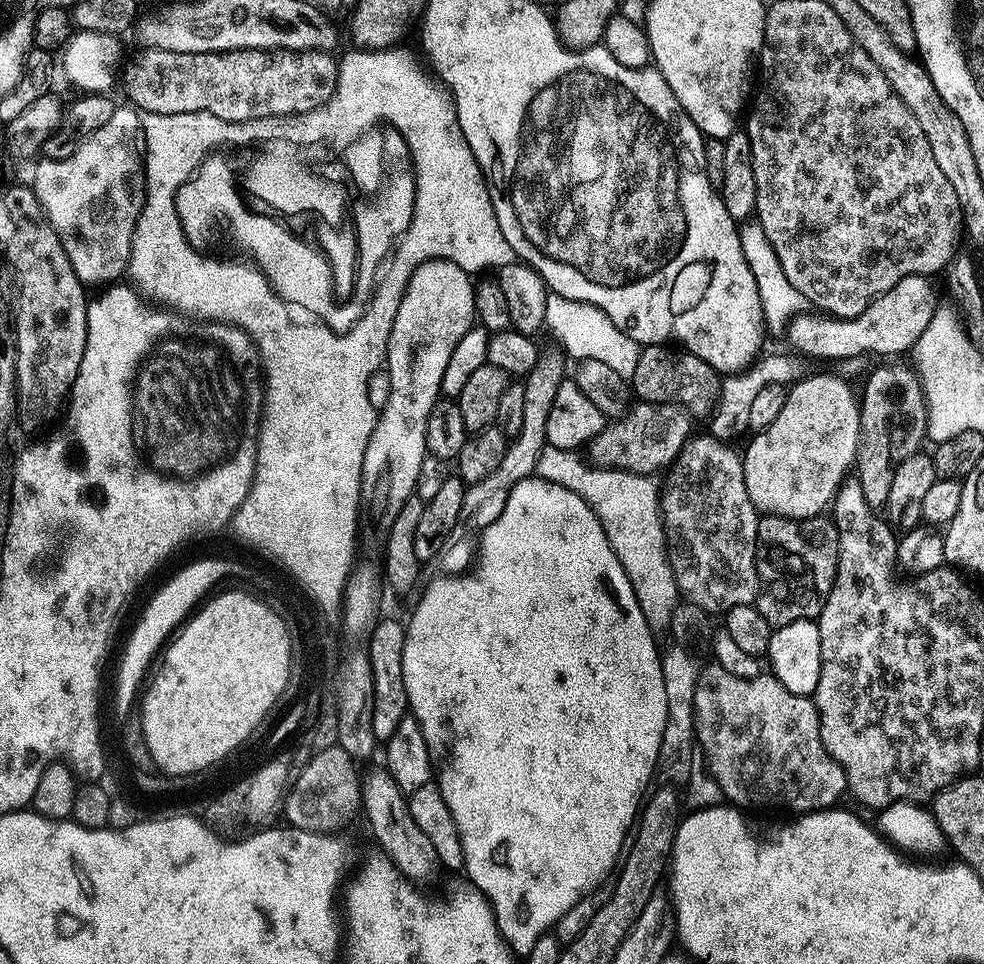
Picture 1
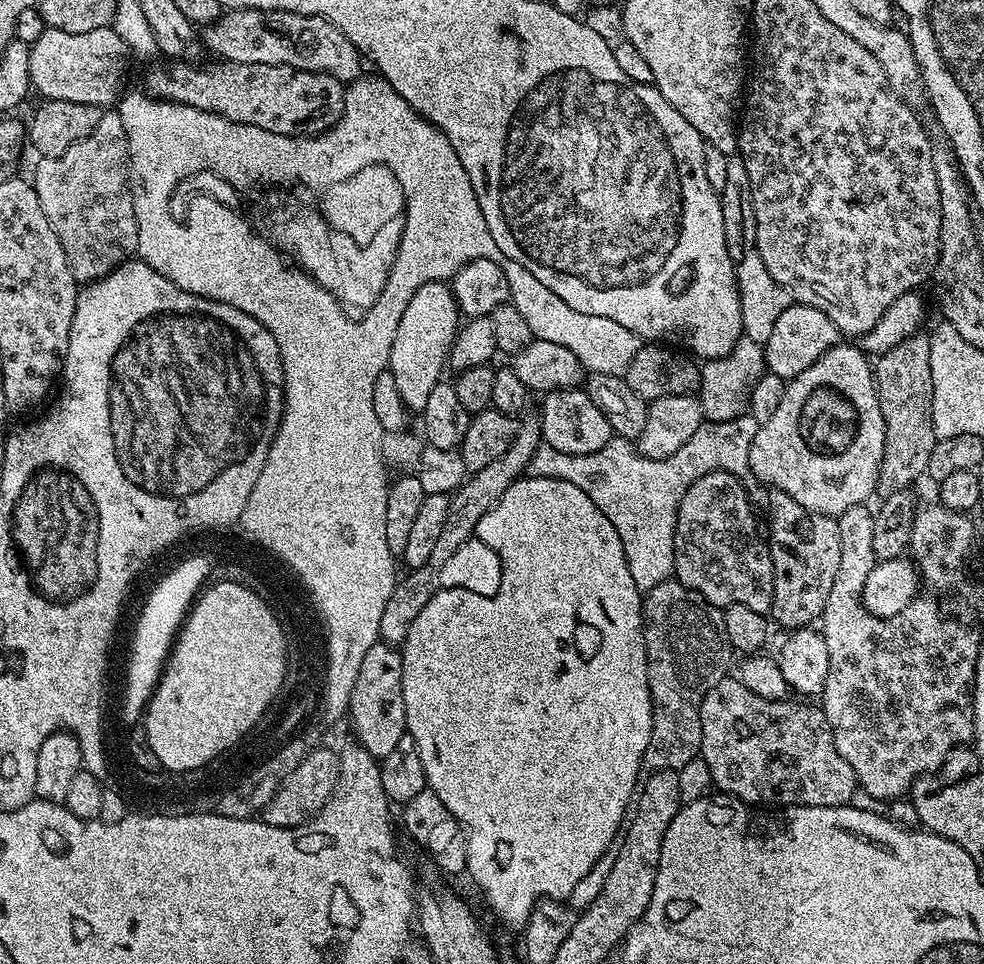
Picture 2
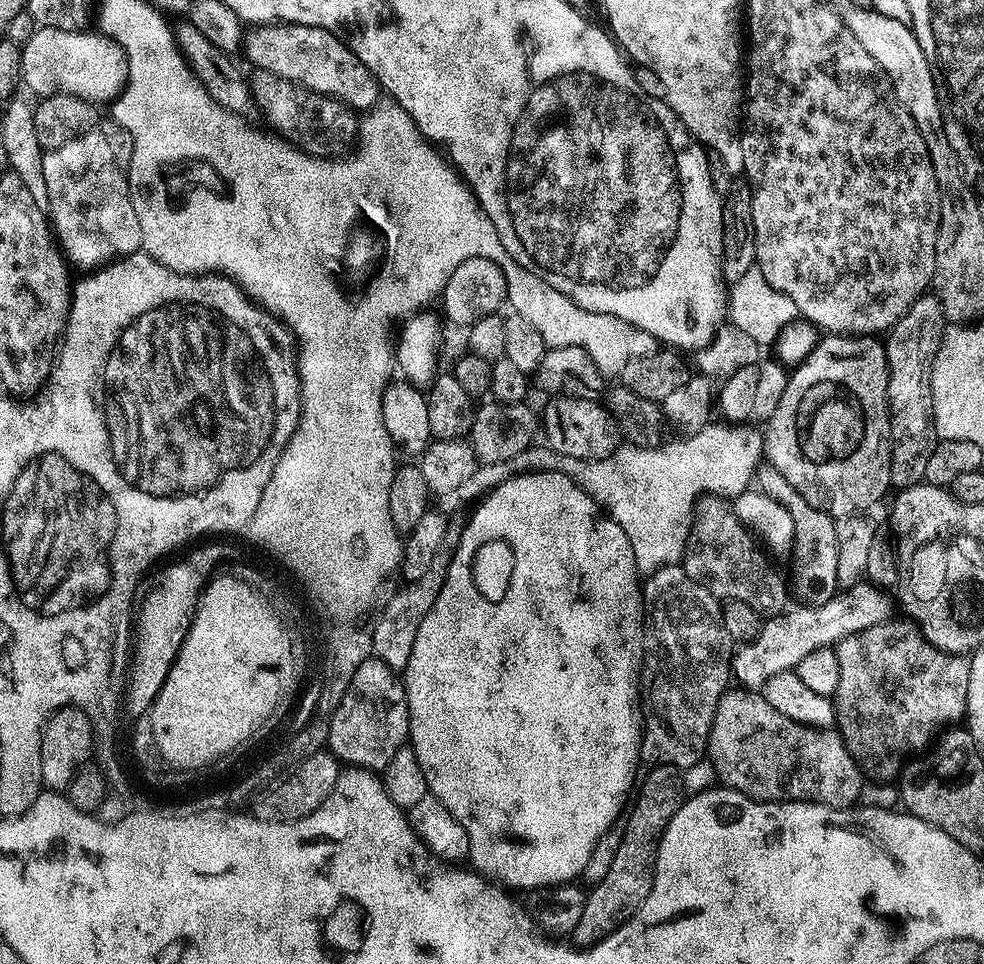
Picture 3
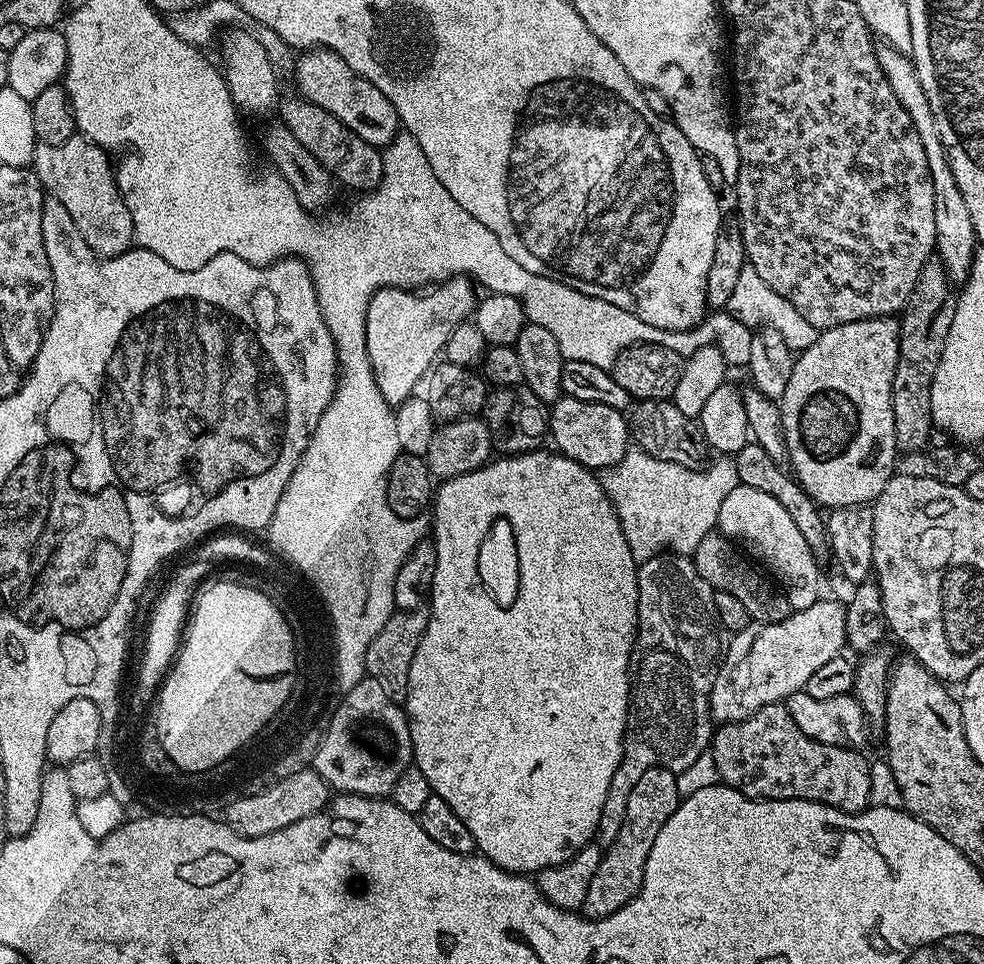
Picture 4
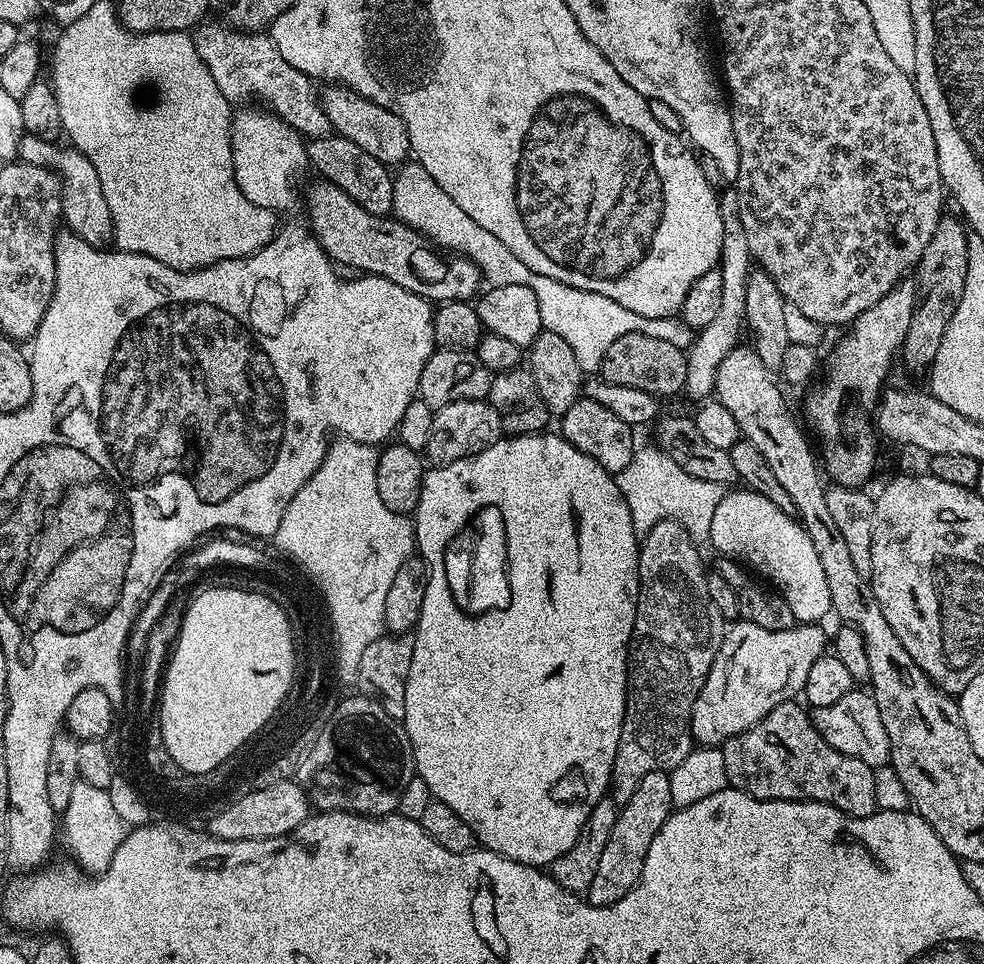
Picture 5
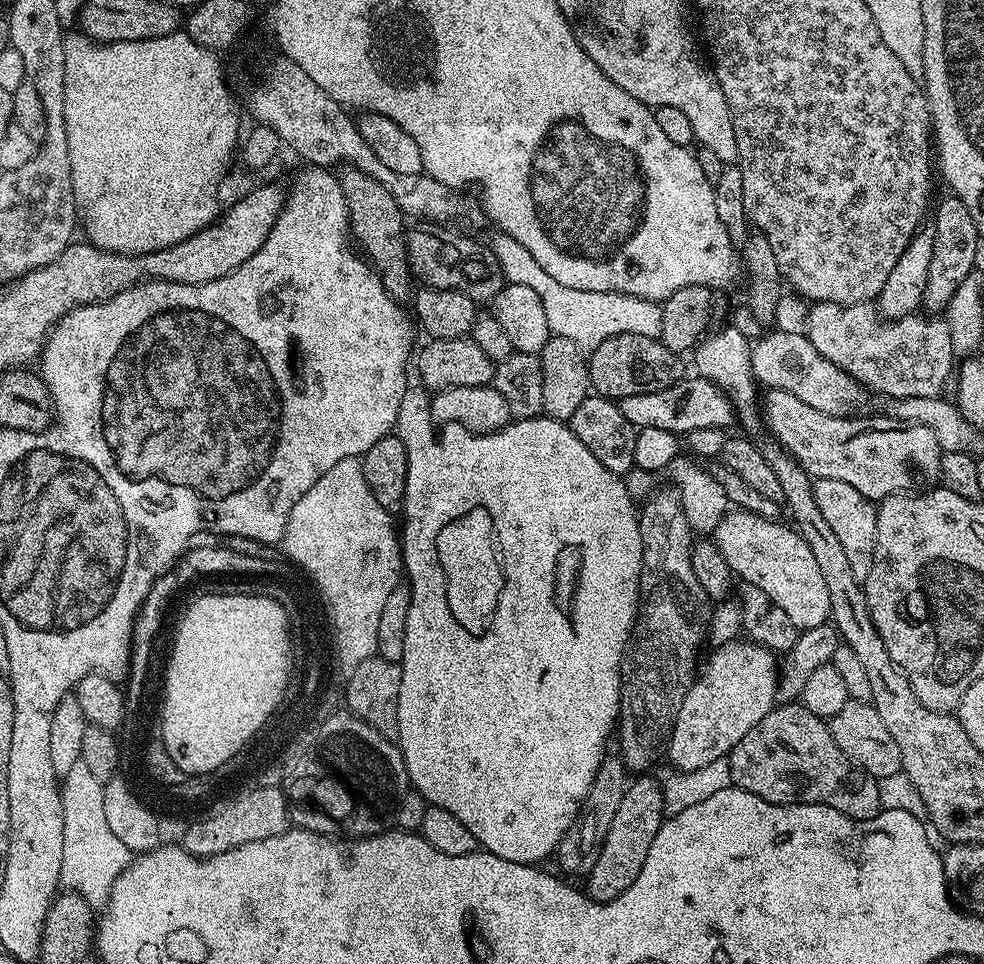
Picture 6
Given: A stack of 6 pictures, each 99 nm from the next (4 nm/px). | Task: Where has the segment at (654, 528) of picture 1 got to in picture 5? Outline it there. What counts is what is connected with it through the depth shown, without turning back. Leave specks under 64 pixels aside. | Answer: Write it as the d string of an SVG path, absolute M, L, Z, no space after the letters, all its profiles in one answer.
M655 446L637 447L626 470L615 473L615 477L618 490L622 490L622 498L626 498L626 506L630 506L630 518L637 534L650 531L663 520L676 520L691 534L693 540L708 540L714 509L725 494L721 485L686 474L686 470L682 470L682 466L674 462L674 458Z

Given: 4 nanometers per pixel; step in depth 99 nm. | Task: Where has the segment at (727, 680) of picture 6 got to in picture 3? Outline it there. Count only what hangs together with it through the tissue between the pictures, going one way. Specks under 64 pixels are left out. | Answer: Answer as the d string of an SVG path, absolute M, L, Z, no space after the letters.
M861 582L837 591L825 604L793 607L765 619L760 625L759 634L747 641L741 652L739 649L735 653L730 669L735 683L737 680L740 686L748 690L763 689L769 677L793 671L807 655L814 654L819 648L832 648L848 636L885 623L889 619L888 600L878 592L881 591L873 585Z

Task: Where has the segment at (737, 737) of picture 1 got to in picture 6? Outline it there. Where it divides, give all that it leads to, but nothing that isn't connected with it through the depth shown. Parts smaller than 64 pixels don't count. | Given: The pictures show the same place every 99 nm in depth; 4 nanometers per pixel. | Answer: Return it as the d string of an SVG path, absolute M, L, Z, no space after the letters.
M780 702L772 709L738 746L728 753L728 765L732 775L732 784L746 790L750 794L758 794L771 804L821 804L830 806L830 810L838 810L838 814L846 814L851 820L869 820L881 812L878 798L878 784L875 776L869 776L864 769L858 767L842 750L838 750L838 742L834 742L832 729L825 717L810 714L803 703Z

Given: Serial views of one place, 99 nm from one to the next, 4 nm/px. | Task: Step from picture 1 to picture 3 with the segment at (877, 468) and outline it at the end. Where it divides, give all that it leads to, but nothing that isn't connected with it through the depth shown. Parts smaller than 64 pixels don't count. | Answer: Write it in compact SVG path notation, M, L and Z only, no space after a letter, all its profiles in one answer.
M934 294L920 296L910 310L891 328L886 336L888 350L888 414L892 418L892 482L897 489L908 488L924 480L930 454L938 443L934 422L934 398L932 397L932 371L934 358L942 346L946 321L940 300Z

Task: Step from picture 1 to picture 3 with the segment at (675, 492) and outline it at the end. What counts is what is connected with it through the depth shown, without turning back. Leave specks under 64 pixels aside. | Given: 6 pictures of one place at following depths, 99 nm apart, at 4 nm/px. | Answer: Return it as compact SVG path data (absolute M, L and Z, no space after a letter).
M710 498L706 504L701 503L692 521L692 529L686 542L682 567L694 582L706 586L710 594L714 594L721 602L733 600L734 602L746 602L750 610L754 610L761 618L771 618L780 615L789 607L788 588L784 580L772 569L773 561L762 551L761 545L754 539L753 533L749 532L735 514L731 507L728 508L723 499Z

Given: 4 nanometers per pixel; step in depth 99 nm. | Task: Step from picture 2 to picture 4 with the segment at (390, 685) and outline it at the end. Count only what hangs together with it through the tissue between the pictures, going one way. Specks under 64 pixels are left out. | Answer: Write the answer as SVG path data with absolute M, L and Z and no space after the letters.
M365 678L359 680L354 688L343 696L327 723L324 741L311 767L328 783L329 789L333 793L350 796L391 797L394 782L398 782L402 770L409 768L414 760L405 709L393 700L386 690L382 690L376 680Z

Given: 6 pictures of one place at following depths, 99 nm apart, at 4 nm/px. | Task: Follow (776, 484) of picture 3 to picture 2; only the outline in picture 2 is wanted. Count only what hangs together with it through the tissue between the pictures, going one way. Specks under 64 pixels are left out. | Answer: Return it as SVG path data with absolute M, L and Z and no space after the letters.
M775 490L767 494L768 508L772 511L768 520L772 523L770 547L774 566L774 598L770 616L787 630L806 628L823 617L826 598L830 598L834 577L838 575L838 562L842 558L838 526L833 517L806 510L806 506L794 502L790 494Z

